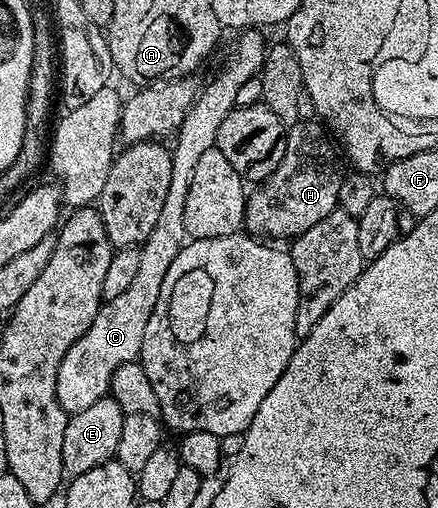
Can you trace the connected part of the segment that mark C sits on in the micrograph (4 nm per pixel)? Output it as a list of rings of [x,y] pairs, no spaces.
[[[246,28],[236,33],[237,41],[225,60],[225,65],[209,80],[209,85],[202,87],[197,93],[197,99],[187,110],[183,122],[177,127],[175,139],[171,144],[171,184],[168,187],[167,198],[164,199],[163,210],[155,221],[155,228],[140,245],[139,267],[135,269],[135,279],[131,287],[119,298],[104,301],[101,309],[95,314],[95,322],[67,350],[63,362],[59,362],[59,372],[55,378],[55,394],[59,406],[70,414],[79,410],[87,410],[99,398],[110,395],[109,384],[113,380],[115,370],[124,364],[132,364],[141,355],[143,346],[143,330],[147,330],[147,321],[151,318],[151,310],[155,310],[155,302],[159,302],[159,290],[163,287],[163,278],[175,262],[175,254],[185,247],[187,237],[183,226],[183,206],[187,202],[187,186],[191,184],[191,174],[199,157],[207,154],[207,150],[215,147],[219,126],[223,118],[235,106],[235,93],[239,86],[247,82],[247,78],[258,75],[261,63],[265,60],[267,39],[264,31],[257,28]]]

